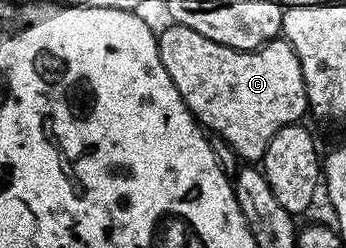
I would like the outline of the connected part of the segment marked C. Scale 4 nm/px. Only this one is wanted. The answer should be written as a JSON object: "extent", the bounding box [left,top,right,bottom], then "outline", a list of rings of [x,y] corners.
{"extent":[158,23,309,162],"outline":[[[168,23],[164,30],[159,30],[158,51],[162,67],[166,67],[174,87],[178,87],[193,117],[209,134],[222,135],[241,162],[263,162],[266,147],[270,147],[270,139],[274,139],[282,127],[297,124],[303,118],[300,116],[309,112],[302,63],[298,63],[294,47],[286,40],[268,41],[259,51],[231,49],[206,39],[206,35],[198,35],[198,31],[190,31],[190,27]]]}

